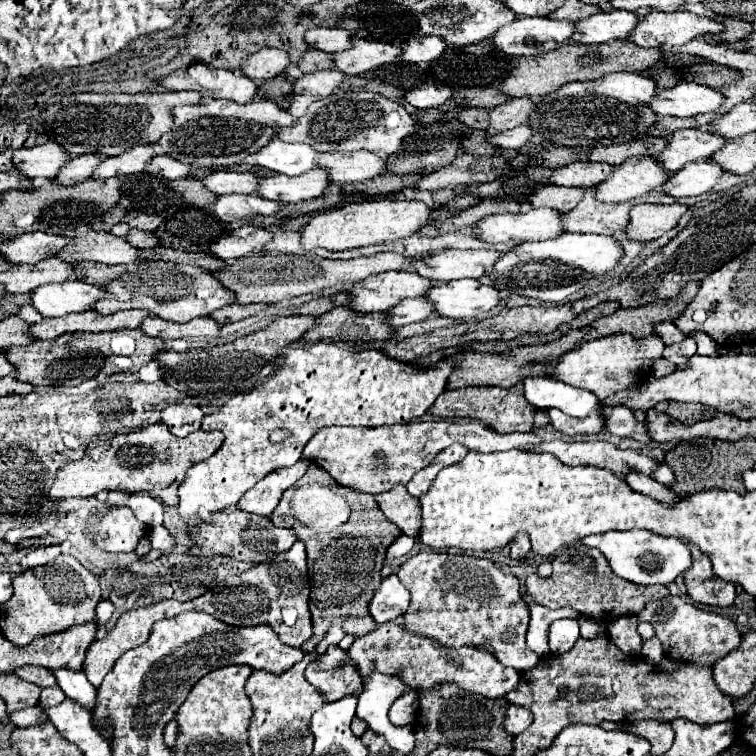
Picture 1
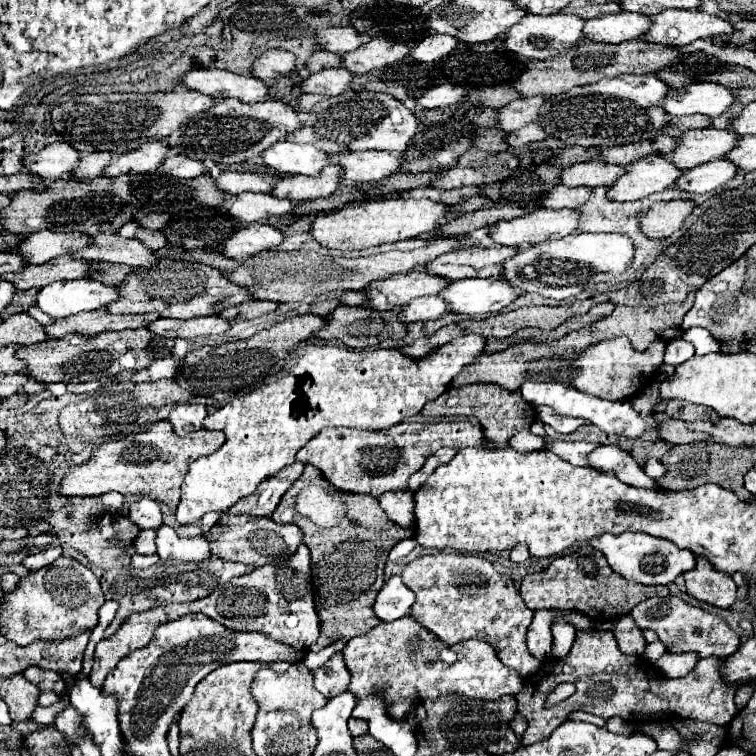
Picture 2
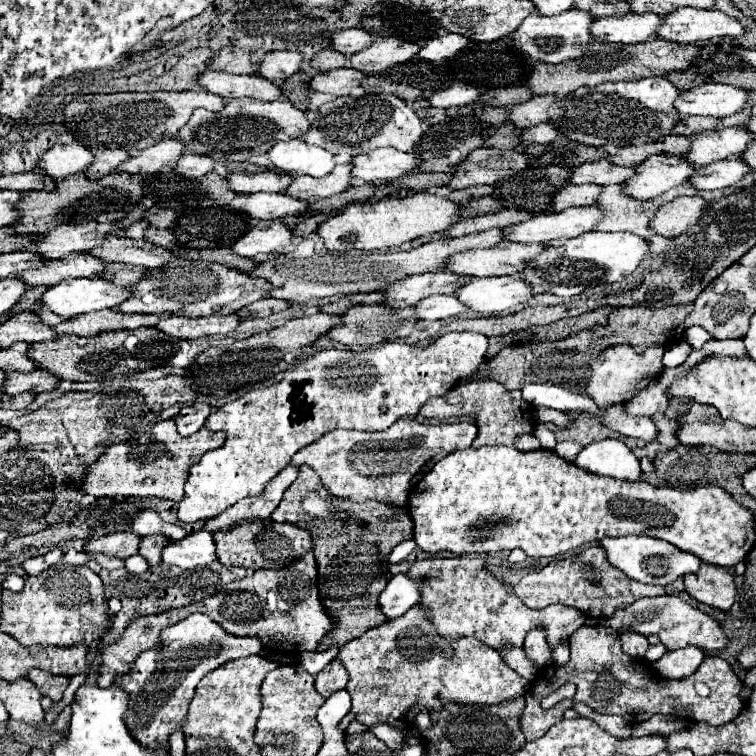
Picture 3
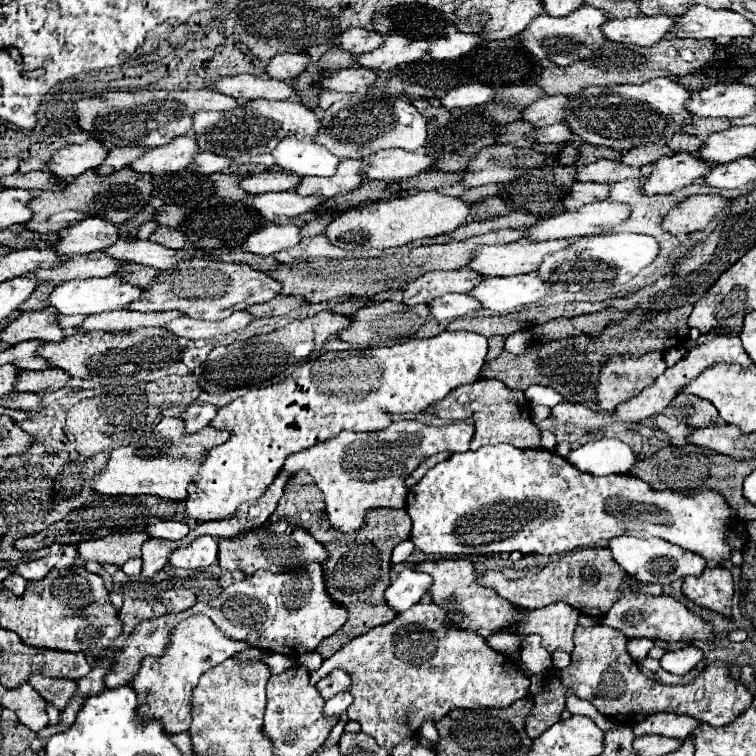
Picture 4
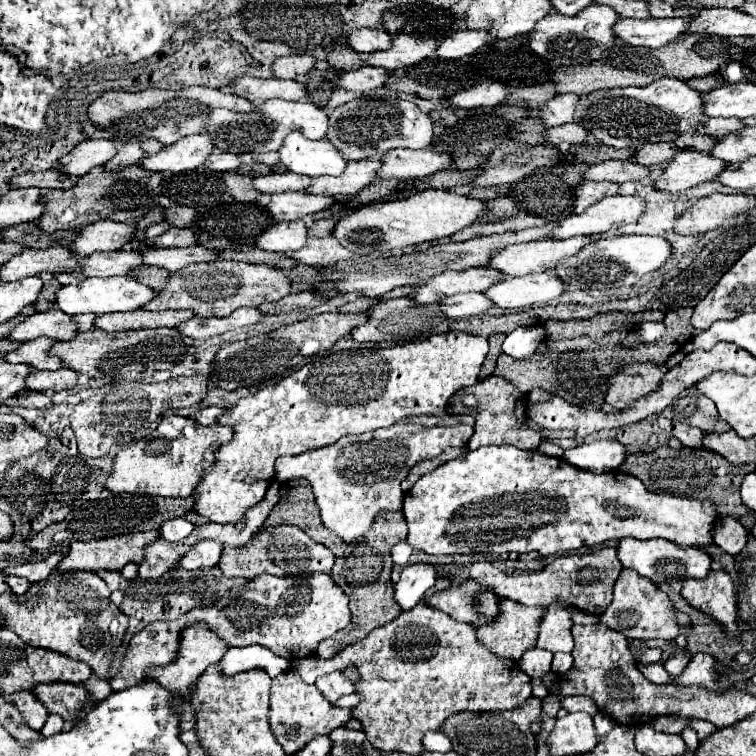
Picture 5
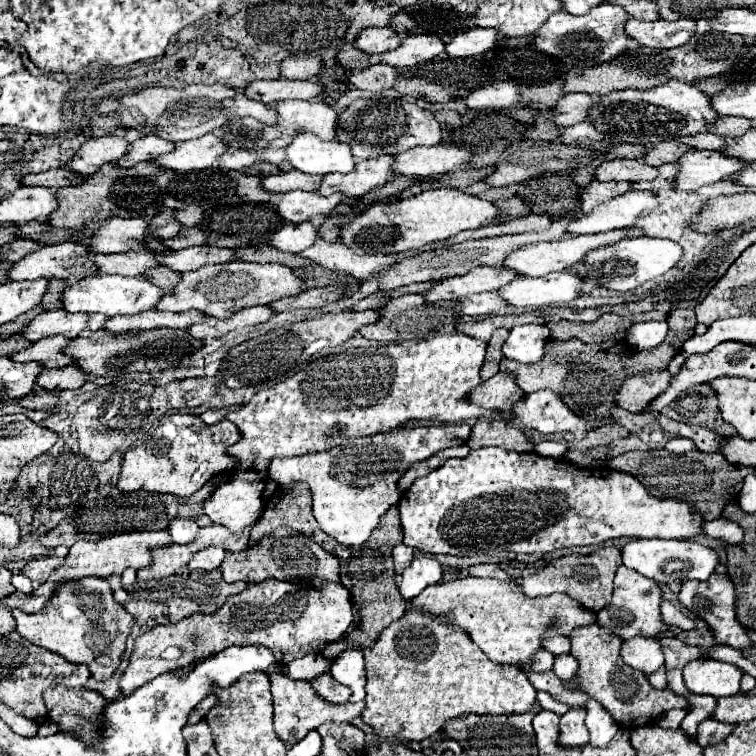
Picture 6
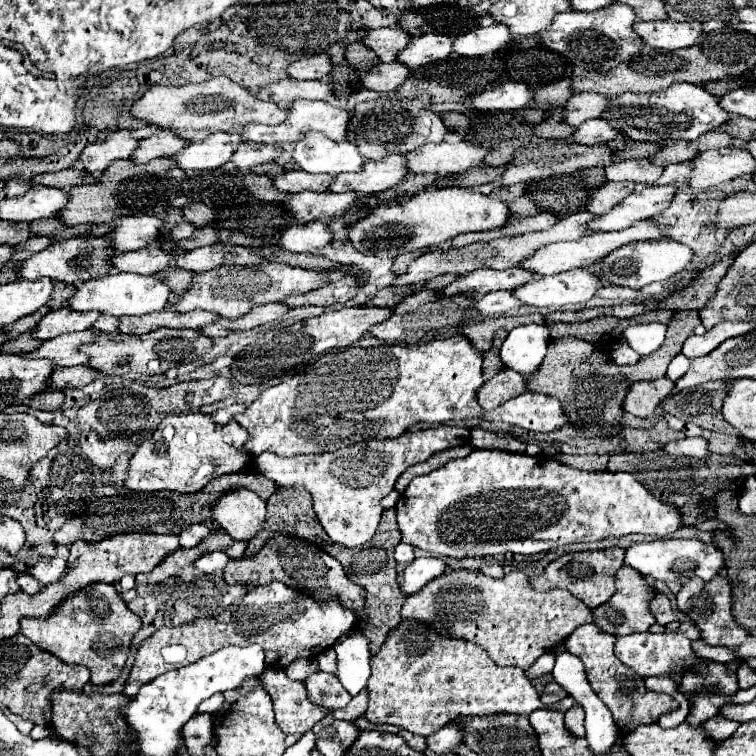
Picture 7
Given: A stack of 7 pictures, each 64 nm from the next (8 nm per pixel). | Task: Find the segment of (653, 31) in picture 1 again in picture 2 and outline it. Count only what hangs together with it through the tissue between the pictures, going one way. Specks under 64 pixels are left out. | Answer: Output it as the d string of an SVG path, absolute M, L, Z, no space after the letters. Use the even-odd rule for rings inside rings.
M668 10L652 16L652 26L644 40L670 46L686 46L698 38L732 34L730 20L712 16L702 10Z

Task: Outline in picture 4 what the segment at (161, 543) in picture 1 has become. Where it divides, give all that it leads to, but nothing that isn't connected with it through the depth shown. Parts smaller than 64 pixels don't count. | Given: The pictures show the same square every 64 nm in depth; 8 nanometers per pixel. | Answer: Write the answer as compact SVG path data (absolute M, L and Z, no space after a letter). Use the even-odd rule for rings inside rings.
M200 536L190 546L170 554L170 564L178 568L208 568L218 560L218 542L212 536Z

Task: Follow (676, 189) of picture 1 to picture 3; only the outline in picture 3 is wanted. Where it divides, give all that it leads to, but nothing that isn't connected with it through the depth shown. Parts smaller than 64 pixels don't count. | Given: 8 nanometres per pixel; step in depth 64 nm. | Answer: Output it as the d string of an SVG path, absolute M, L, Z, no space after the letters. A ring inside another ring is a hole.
M730 158L698 168L698 172L690 178L690 182L698 190L716 190L716 188L734 186L750 172L752 168L748 168L748 164L744 164L742 158Z

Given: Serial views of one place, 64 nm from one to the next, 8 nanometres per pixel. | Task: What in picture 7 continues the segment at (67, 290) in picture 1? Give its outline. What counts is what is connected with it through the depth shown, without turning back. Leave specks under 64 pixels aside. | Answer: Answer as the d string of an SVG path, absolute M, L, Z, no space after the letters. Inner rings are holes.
M108 274L98 280L88 280L78 286L76 294L70 298L70 308L78 312L100 312L112 316L138 316L148 312L166 310L170 304L170 288L156 276L140 276L140 274Z

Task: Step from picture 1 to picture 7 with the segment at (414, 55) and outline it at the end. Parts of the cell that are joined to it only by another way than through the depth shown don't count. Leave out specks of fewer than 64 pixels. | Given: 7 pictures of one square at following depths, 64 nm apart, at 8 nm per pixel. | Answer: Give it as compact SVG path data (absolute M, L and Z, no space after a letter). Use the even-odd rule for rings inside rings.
M492 24L488 28L476 28L468 34L462 34L454 40L454 52L460 56L484 56L500 52L512 40L504 24Z

